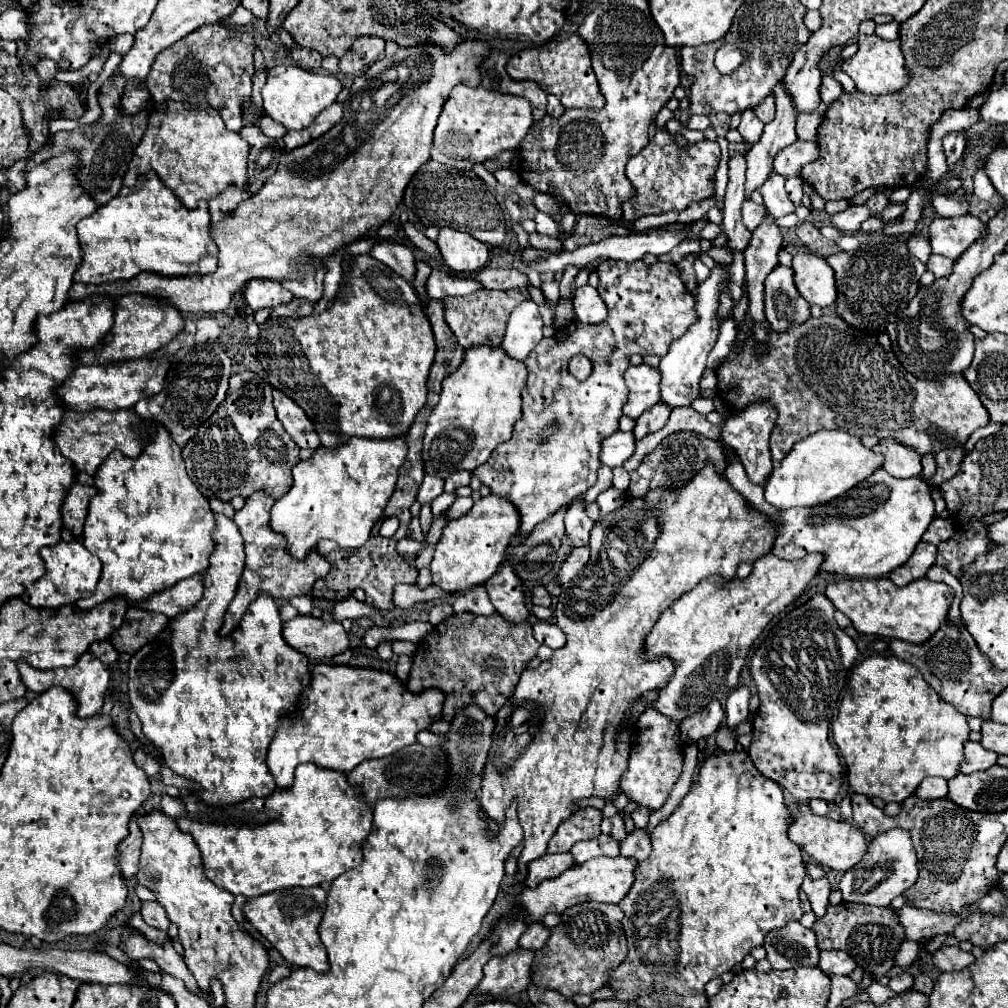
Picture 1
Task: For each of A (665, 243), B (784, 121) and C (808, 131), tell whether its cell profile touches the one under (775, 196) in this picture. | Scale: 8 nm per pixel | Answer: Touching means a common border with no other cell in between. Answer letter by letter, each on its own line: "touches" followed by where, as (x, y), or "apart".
A: apart
B: touches (766, 180)
C: apart

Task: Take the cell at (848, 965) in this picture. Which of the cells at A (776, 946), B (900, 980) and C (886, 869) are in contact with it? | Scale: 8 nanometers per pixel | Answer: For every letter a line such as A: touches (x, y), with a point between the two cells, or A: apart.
A: touches (818, 957)
B: apart
C: apart

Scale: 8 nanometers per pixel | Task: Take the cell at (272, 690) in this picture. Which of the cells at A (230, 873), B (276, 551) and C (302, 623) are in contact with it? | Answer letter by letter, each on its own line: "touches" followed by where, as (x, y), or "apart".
A: touches (230, 804)
B: touches (243, 551)
C: touches (292, 646)

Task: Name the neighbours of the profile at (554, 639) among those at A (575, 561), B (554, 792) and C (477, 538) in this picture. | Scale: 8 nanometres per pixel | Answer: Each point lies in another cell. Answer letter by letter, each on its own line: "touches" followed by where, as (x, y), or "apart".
A: apart
B: touches (562, 632)
C: apart

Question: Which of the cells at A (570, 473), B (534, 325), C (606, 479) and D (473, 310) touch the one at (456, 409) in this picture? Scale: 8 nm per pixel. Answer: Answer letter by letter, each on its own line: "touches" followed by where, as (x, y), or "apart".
A: touches (516, 423)
B: touches (509, 354)
C: apart
D: touches (482, 345)

